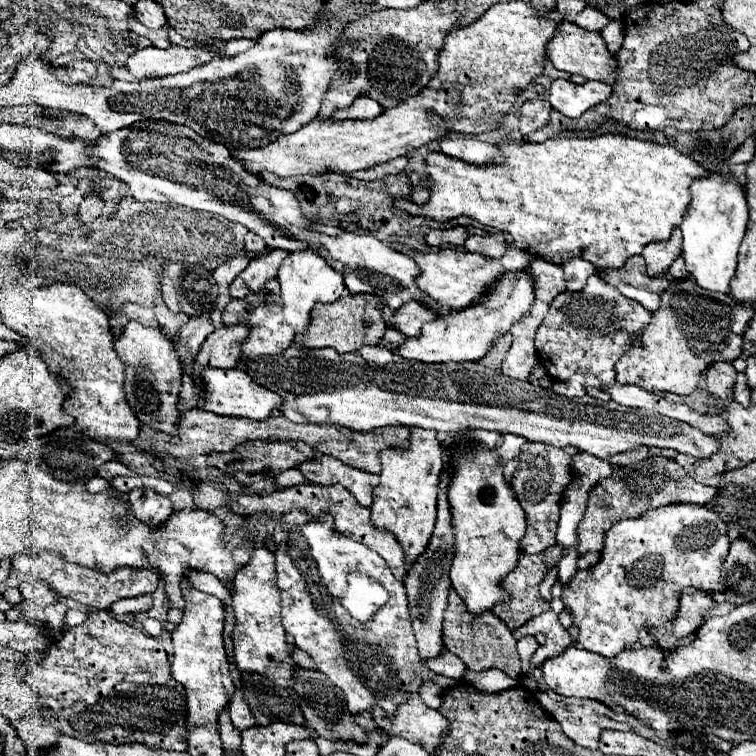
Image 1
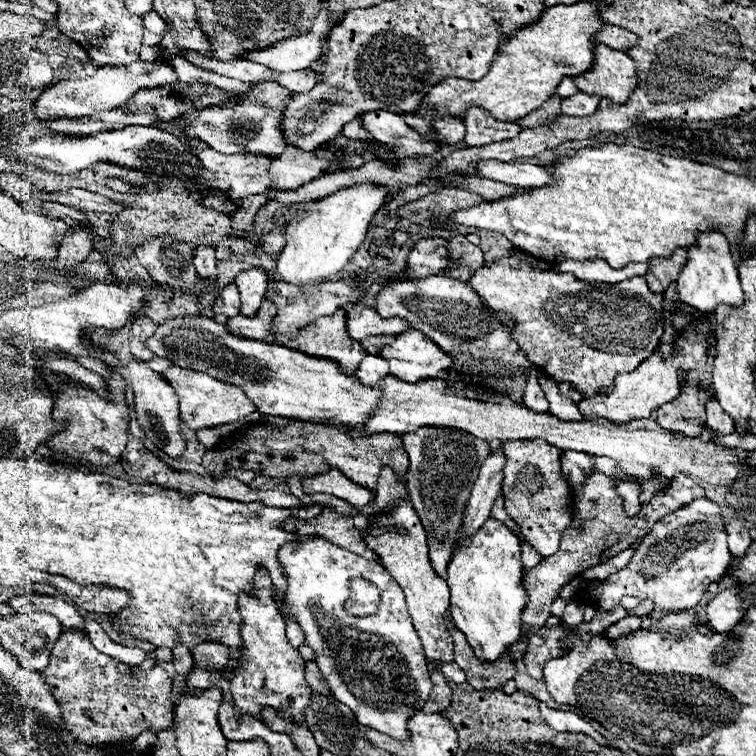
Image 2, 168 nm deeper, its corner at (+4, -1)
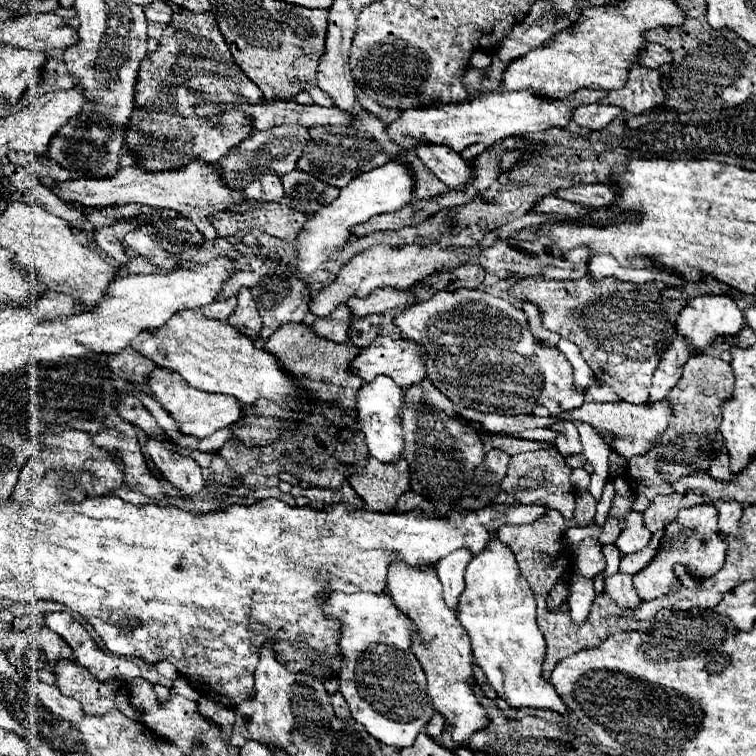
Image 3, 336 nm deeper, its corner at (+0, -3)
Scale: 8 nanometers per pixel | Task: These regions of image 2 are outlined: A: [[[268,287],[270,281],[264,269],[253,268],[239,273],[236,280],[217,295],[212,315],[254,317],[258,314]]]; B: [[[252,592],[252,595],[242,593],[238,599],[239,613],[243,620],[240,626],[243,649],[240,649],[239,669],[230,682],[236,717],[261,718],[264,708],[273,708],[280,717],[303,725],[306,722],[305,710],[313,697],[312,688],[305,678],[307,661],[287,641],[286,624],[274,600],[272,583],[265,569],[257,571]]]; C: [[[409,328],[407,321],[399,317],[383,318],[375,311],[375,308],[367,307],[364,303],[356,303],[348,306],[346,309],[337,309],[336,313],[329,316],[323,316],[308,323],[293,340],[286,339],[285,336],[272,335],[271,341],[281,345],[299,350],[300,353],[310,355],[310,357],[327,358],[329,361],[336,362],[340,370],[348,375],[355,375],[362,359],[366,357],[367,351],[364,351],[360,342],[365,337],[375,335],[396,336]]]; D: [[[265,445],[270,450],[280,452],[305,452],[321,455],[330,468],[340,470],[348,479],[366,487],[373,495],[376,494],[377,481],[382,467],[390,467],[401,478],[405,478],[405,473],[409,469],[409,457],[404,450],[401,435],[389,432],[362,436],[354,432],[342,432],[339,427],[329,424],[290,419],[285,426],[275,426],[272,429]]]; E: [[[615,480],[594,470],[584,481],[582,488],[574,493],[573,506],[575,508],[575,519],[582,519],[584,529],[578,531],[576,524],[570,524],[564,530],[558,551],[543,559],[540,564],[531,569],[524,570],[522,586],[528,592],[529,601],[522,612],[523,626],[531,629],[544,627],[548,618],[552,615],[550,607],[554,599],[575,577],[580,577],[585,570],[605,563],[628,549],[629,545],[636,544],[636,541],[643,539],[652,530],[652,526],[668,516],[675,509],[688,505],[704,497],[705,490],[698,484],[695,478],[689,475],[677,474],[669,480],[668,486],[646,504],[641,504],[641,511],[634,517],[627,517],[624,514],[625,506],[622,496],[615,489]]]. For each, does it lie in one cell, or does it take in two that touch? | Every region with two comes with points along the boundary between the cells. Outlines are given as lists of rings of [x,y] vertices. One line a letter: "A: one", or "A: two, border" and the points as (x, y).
A: two, border (233, 283), (239, 293), (239, 315)
B: one
C: two, border (345, 309), (345, 325), (348, 335), (359, 342)
D: one
E: one

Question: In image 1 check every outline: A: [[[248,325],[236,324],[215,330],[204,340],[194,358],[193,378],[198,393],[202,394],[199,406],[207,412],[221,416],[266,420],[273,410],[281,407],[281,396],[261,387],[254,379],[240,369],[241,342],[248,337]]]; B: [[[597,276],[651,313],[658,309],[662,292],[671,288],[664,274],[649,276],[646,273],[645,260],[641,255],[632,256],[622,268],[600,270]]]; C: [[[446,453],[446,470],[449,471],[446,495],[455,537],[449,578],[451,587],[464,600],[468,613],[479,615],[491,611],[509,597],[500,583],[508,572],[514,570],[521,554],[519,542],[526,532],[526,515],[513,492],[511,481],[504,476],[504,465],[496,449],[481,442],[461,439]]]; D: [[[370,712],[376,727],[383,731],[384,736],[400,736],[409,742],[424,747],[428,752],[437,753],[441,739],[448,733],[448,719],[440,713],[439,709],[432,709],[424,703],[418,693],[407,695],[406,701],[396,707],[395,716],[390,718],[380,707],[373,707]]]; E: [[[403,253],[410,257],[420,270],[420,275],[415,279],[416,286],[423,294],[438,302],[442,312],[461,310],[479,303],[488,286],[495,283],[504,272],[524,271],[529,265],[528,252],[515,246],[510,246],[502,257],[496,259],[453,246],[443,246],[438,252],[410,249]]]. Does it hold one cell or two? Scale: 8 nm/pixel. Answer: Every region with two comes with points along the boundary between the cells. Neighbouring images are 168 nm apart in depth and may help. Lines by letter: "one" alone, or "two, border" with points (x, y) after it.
A: two, border (237, 367), (206, 367), (200, 373), (203, 394)
B: one
C: one
D: one
E: one

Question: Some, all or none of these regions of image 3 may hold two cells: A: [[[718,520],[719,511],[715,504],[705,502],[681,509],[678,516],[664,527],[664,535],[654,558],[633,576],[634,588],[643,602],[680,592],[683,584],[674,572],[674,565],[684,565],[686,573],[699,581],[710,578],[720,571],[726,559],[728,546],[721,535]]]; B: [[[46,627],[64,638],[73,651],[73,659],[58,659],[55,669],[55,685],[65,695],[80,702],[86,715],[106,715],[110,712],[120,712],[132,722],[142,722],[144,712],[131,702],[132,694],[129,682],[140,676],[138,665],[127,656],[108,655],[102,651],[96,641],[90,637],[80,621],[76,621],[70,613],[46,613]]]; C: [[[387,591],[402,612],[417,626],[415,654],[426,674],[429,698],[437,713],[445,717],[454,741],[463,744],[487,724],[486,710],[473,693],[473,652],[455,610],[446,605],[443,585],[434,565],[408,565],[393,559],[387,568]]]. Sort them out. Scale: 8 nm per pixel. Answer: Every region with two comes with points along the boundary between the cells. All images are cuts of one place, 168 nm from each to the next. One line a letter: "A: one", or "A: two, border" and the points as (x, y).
A: one
B: two, border (72, 659), (85, 666), (98, 679), (117, 678), (128, 682)
C: one

